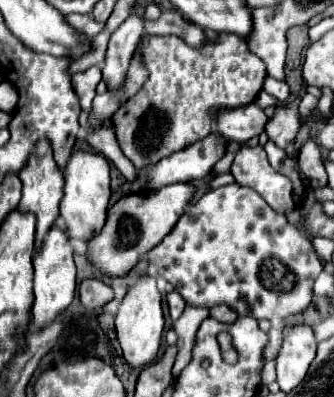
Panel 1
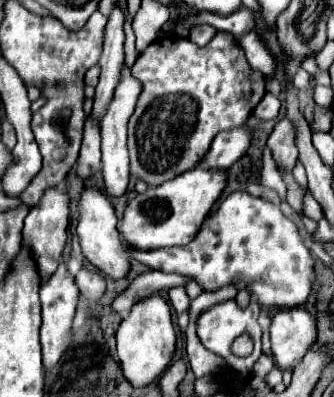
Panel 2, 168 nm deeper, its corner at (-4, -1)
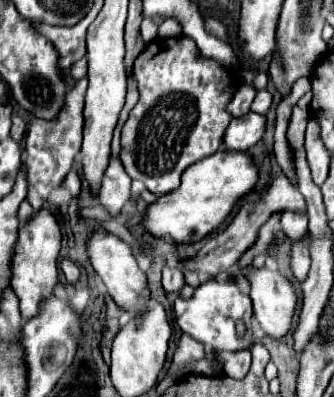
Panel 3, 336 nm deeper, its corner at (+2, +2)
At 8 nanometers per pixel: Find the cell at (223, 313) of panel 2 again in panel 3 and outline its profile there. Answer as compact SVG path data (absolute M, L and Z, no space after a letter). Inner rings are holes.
M216 280L202 282L190 300L176 298L174 312L176 312L176 322L184 334L192 336L194 340L214 350L230 350L230 352L248 350L254 340L252 338L252 302L234 282L216 282ZM238 318L246 322L246 336L242 340L236 338Z

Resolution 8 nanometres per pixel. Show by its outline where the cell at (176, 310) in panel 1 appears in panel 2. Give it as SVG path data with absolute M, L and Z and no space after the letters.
M172 287L172 289L168 291L168 297L170 297L170 303L172 303L172 307L176 309L176 313L186 311L188 305L190 305L190 299L188 299L184 287Z

